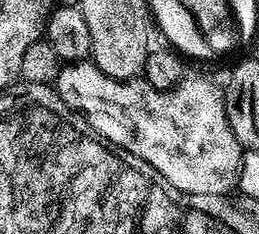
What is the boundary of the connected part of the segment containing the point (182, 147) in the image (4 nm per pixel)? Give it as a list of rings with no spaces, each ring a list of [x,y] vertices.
[[[81,62],[61,67],[54,87],[70,107],[87,118],[99,136],[104,137],[109,144],[124,148],[130,154],[150,162],[150,166],[154,166],[154,170],[158,170],[158,174],[162,174],[170,186],[186,194],[211,196],[231,193],[237,187],[242,149],[226,118],[223,91],[218,84],[216,88],[214,81],[188,74],[171,90],[160,92],[143,78],[115,80],[102,74],[102,70],[98,70],[95,64]]]

